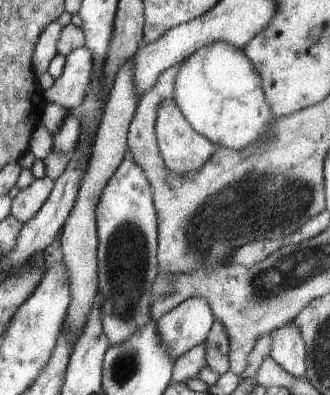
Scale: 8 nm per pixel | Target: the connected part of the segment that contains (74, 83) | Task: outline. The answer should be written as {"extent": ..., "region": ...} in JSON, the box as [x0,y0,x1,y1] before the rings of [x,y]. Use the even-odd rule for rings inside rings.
{"extent":[43,45,93,111],"region":[[[83,45],[66,55],[62,74],[55,85],[43,90],[44,102],[63,105],[69,110],[81,111],[83,97],[87,95],[93,77],[93,59]]]}

